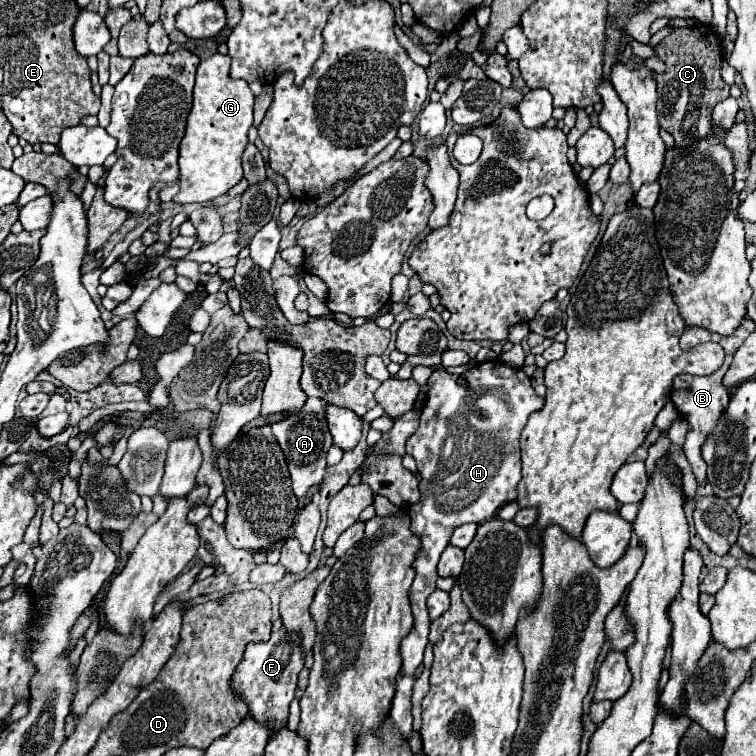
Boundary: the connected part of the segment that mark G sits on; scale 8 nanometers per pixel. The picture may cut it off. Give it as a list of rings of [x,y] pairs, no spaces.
[[[214,54],[198,66],[192,110],[188,114],[184,138],[178,146],[180,192],[172,198],[178,204],[214,200],[244,178],[240,158],[248,144],[248,128],[252,126],[254,94],[248,88],[248,82],[232,80],[228,72],[230,58],[222,54]]]

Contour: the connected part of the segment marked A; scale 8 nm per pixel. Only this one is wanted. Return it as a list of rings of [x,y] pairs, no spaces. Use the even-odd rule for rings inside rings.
[[[308,398],[300,410],[292,412],[280,422],[274,422],[272,432],[286,456],[292,492],[296,498],[302,498],[310,486],[322,484],[326,476],[326,452],[332,446],[332,436],[326,424],[326,402],[322,398]]]

